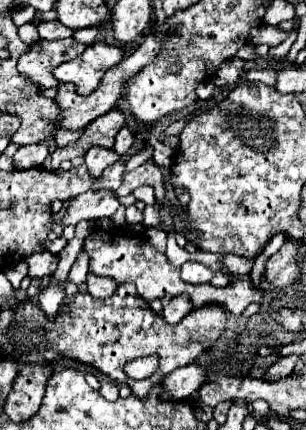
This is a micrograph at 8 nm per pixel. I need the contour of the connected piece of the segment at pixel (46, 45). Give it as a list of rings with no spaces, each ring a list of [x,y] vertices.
[[[73,38],[63,40],[37,40],[31,44],[31,48],[19,56],[17,70],[32,81],[37,83],[43,90],[55,88],[59,82],[53,76],[53,70],[71,60],[77,58],[87,46],[75,42]]]

